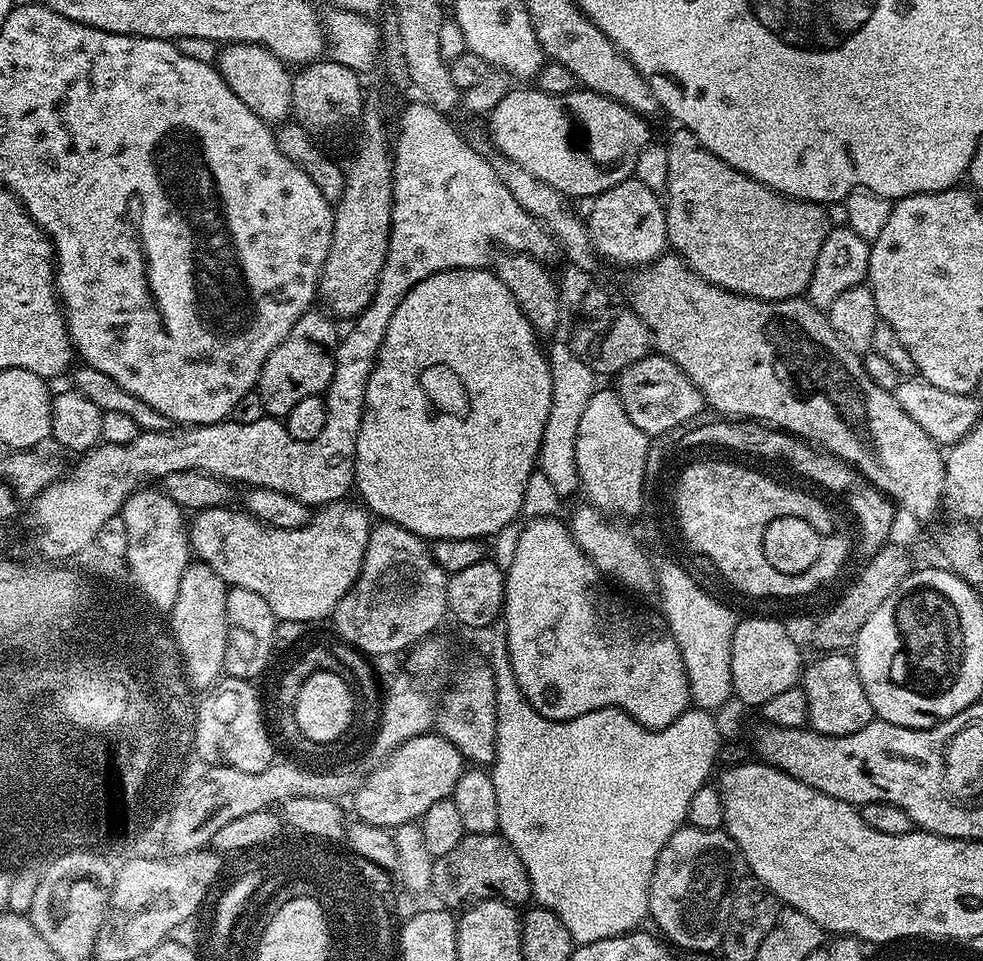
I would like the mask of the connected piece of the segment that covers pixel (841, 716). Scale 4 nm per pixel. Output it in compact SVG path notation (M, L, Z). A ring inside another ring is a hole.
M829 652L817 655L812 665L802 672L802 687L808 703L807 727L818 734L845 736L862 730L862 726L874 719L870 698L862 690L862 678L858 678L855 659L844 652Z

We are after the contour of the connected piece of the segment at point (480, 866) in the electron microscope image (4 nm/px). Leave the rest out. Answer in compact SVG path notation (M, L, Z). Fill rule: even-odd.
M496 832L467 833L454 850L435 857L430 888L441 900L437 901L448 910L467 910L473 904L487 900L505 900L507 904L521 906L533 899L532 883L526 874L526 866L522 866L522 858L518 858L514 846Z

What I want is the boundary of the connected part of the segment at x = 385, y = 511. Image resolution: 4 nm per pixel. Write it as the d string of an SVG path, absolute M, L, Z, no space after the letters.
M455 268L434 274L414 286L398 302L394 318L386 326L386 338L380 347L374 370L366 386L361 428L357 434L356 453L353 458L354 488L360 491L363 507L381 521L397 524L429 542L450 538L484 540L495 537L497 532L521 515L523 491L527 479L537 467L542 446L542 430L550 418L552 401L552 375L548 369L545 349L536 332L526 322L514 294L496 276L495 271L483 268Z

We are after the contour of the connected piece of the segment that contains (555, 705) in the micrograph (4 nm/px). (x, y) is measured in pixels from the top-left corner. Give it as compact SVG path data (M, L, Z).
M555 516L529 519L523 525L514 560L504 577L502 623L506 634L506 642L508 643L510 666L514 670L514 678L518 682L522 694L530 702L530 706L534 706L534 710L538 710L540 716L545 716L551 720L573 720L582 714L590 714L599 708L620 708L626 714L630 714L630 718L634 718L639 724L647 728L670 726L690 707L688 675L684 669L682 654L678 650L678 642L674 642L674 638L668 632L663 619L659 615L651 616L648 612L639 612L638 609L631 608L622 597L615 596L612 592L600 592L601 573L597 572L587 554L574 542L569 525L565 521L563 524L561 520Z

